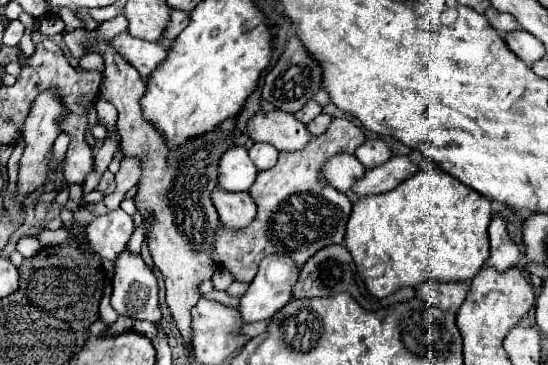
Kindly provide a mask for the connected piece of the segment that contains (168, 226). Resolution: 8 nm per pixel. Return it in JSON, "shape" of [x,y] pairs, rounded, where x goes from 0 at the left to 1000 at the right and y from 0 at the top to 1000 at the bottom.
{"shape":[[[201,112],[193,118],[179,118],[175,129],[168,129],[164,140],[179,140],[190,156],[193,173],[193,195],[190,195],[190,216],[186,233],[179,244],[179,266],[175,271],[193,271],[197,282],[204,282],[215,299],[215,364],[223,375],[219,403],[226,414],[230,430],[248,430],[259,452],[259,479],[252,496],[252,523],[245,534],[245,562],[248,573],[259,584],[259,600],[281,595],[281,605],[274,611],[270,633],[266,633],[266,660],[274,677],[274,699],[281,726],[288,732],[288,742],[299,759],[299,781],[303,781],[303,836],[318,868],[318,879],[325,885],[325,901],[332,912],[332,923],[347,940],[350,934],[350,901],[347,901],[347,847],[361,830],[361,819],[369,814],[361,797],[361,781],[376,764],[383,764],[394,742],[394,721],[383,704],[387,688],[387,666],[391,666],[391,633],[398,627],[401,605],[398,605],[398,584],[387,562],[383,529],[394,512],[394,463],[398,463],[398,441],[405,430],[405,419],[412,408],[420,408],[427,397],[427,326],[409,332],[401,348],[387,353],[383,364],[347,381],[336,397],[328,397],[325,408],[307,408],[303,392],[296,386],[292,364],[259,321],[259,299],[255,299],[255,271],[266,255],[266,222],[252,205],[252,195],[241,178],[230,178],[230,167],[204,134]]]}

